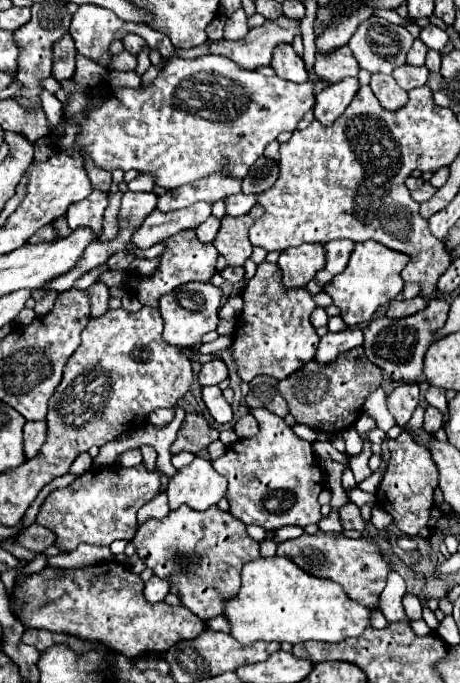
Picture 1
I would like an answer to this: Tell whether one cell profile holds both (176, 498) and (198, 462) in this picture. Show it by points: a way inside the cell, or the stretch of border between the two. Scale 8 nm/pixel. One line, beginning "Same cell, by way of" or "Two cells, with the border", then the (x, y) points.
Same cell, by way of (179, 498)

